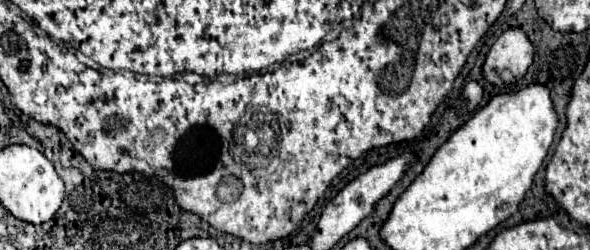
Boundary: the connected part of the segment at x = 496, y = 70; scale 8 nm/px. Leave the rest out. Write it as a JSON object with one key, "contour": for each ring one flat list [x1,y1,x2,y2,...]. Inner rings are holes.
{"contour":[[520,28,506,30,486,54,482,64,484,80,492,86,514,84,524,78,532,66,534,46]]}

